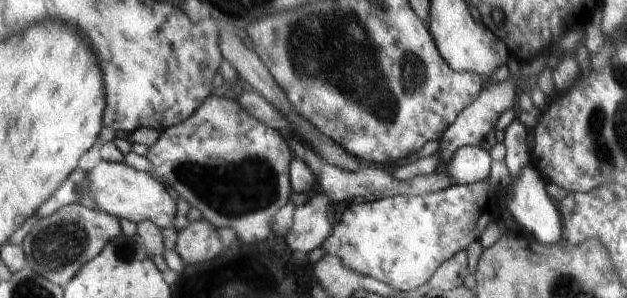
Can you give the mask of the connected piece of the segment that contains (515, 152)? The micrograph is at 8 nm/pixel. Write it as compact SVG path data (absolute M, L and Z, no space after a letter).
M518 119L510 121L508 126L504 127L504 146L506 146L507 157L505 163L509 168L512 177L518 177L523 165L528 164L530 151L526 136L528 128Z

